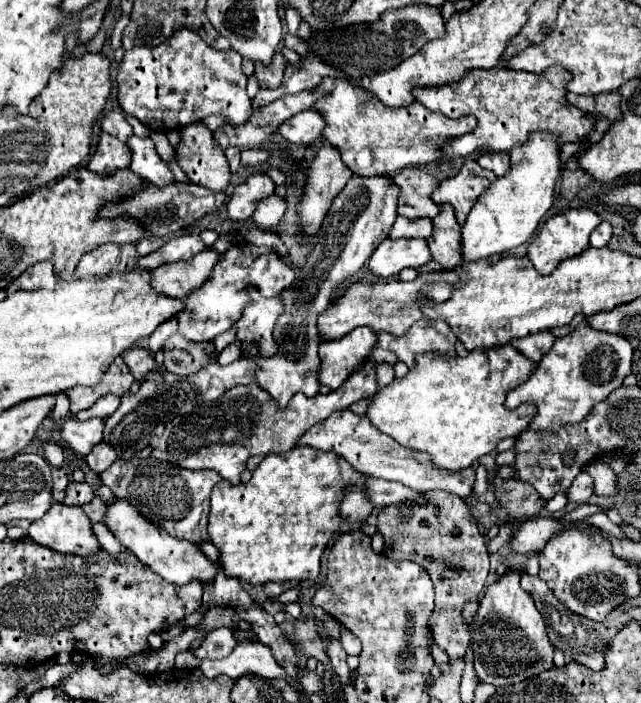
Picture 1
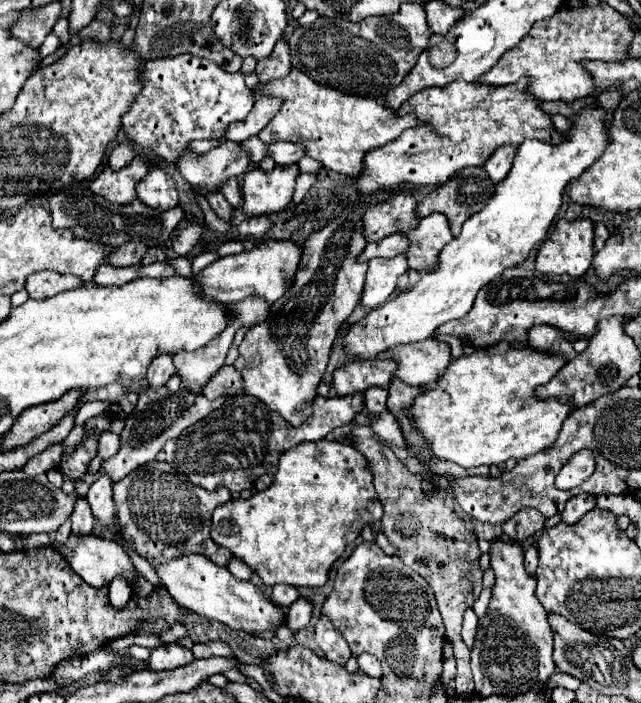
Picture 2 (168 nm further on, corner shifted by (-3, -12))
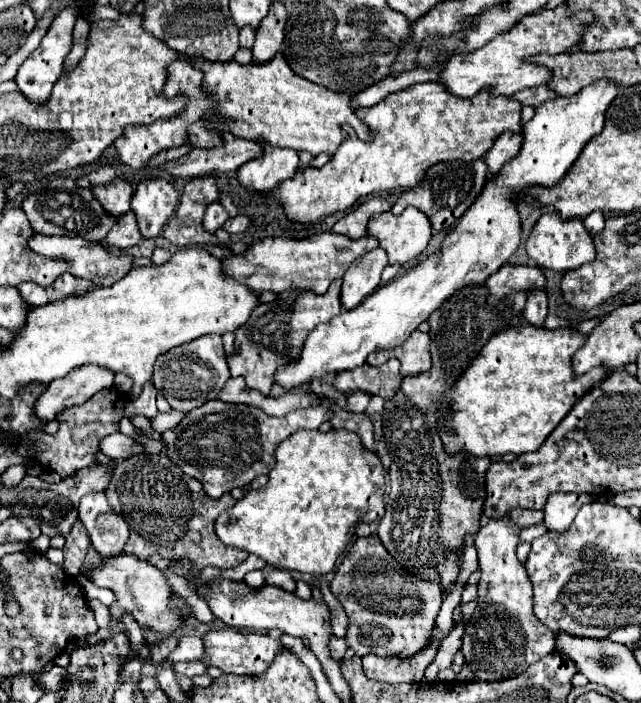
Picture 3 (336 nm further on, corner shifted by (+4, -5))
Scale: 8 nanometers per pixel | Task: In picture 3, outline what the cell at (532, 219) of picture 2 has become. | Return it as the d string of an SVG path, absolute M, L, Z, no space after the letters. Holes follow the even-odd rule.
M600 79L572 97L556 97L536 107L536 115L524 123L524 143L518 157L506 163L496 177L488 179L482 195L468 213L460 217L442 247L426 261L376 289L376 293L356 309L342 311L332 317L332 321L318 325L304 341L298 361L282 365L282 369L276 371L276 385L292 391L326 373L362 367L370 353L400 347L408 335L458 289L468 283L484 283L496 273L520 245L520 217L514 207L516 195L530 185L556 185L564 177L584 145L602 131L604 113L616 93L618 85L614 81Z

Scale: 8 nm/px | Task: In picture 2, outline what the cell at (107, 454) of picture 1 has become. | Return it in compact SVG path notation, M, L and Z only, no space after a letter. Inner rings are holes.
M99 476L99 480L95 480L95 484L91 484L89 492L87 492L87 500L91 504L93 516L101 522L101 524L111 524L115 518L115 506L113 506L113 492L111 492L111 478L109 476Z

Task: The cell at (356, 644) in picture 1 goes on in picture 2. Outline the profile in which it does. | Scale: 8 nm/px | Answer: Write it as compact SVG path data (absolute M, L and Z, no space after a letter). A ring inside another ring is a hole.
M359 654L357 662L359 662L359 670L363 670L365 674L375 676L375 678L381 676L381 664L379 664L379 660L375 660L375 656L371 656L371 654Z

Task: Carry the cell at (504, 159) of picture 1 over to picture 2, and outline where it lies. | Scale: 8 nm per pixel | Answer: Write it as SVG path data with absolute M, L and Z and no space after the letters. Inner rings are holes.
M501 146L501 148L497 148L495 154L487 160L485 170L487 170L491 182L499 184L499 182L509 174L509 170L511 170L511 166L513 166L515 150L517 150L515 146Z

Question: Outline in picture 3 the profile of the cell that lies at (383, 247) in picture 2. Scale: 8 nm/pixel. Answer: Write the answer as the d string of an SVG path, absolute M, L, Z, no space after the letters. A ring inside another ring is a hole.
M330 231L316 233L308 239L268 237L252 243L248 251L242 255L230 255L228 259L222 261L222 265L226 273L230 273L236 281L244 283L256 293L262 293L262 291L282 293L286 289L304 289L304 291L314 291L322 295L334 279L340 279L344 275L344 271L350 267L350 263L356 257L376 247L378 247L376 237L366 235L362 239L352 241L344 235L334 235Z

